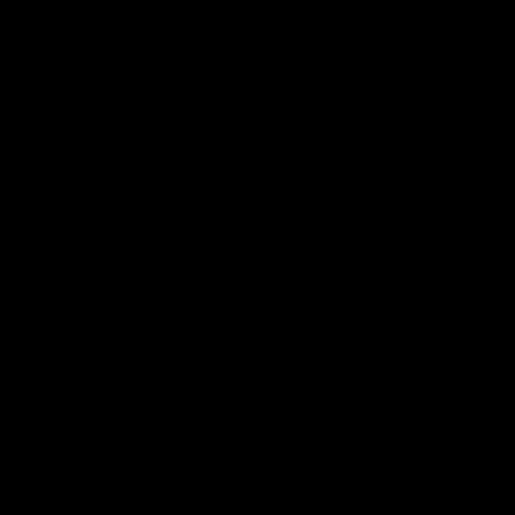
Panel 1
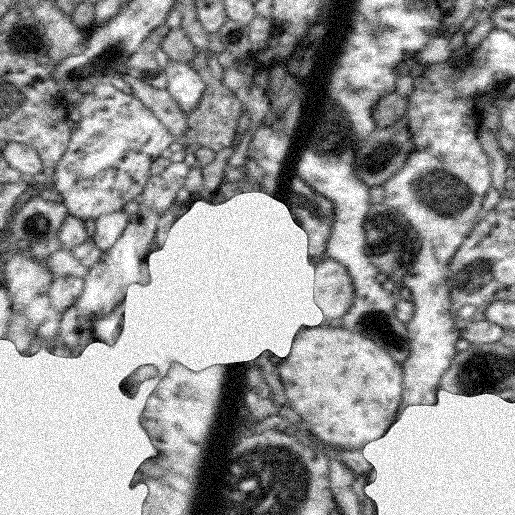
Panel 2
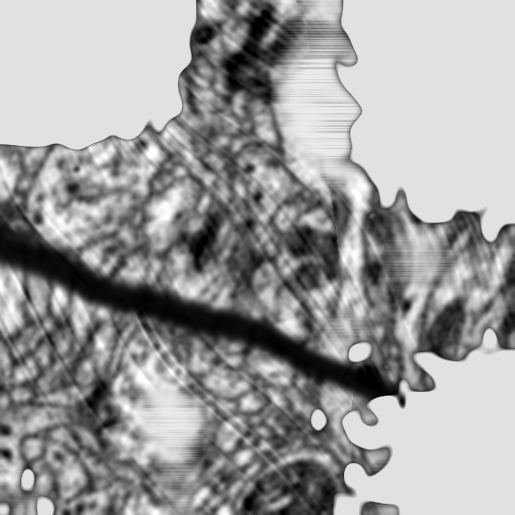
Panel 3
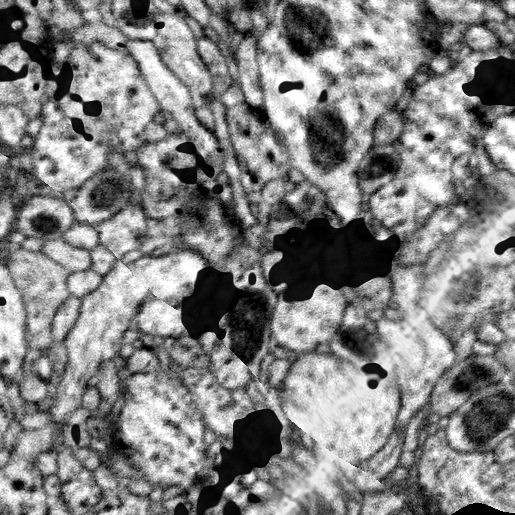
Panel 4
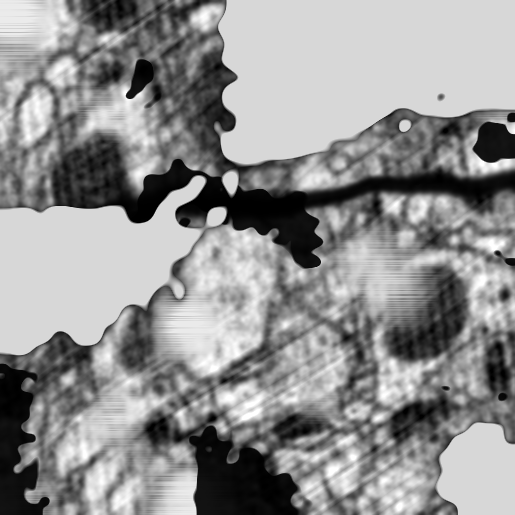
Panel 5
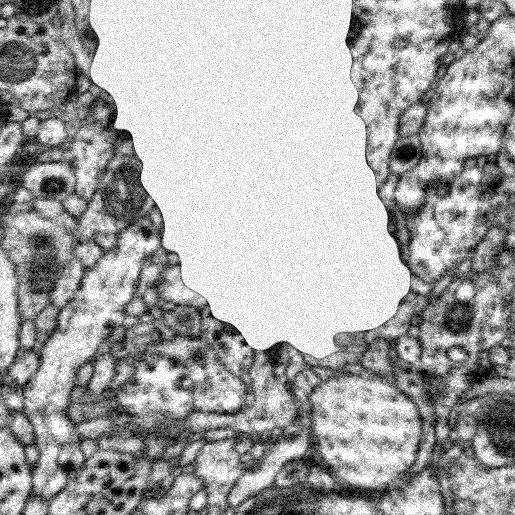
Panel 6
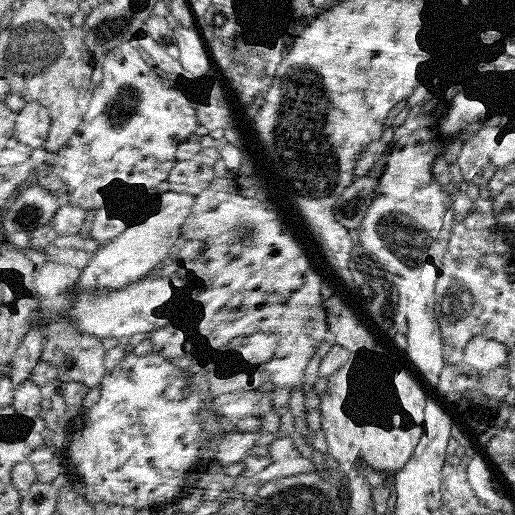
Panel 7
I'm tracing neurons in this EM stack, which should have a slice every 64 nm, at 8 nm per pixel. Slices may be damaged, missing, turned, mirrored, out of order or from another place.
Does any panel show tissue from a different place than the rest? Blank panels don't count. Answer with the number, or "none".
5

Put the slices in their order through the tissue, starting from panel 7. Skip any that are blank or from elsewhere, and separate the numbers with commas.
7, 2, 3, 4, 6

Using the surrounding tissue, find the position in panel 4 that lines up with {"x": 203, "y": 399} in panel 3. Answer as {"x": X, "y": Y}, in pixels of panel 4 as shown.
{"x": 207, "y": 432}

